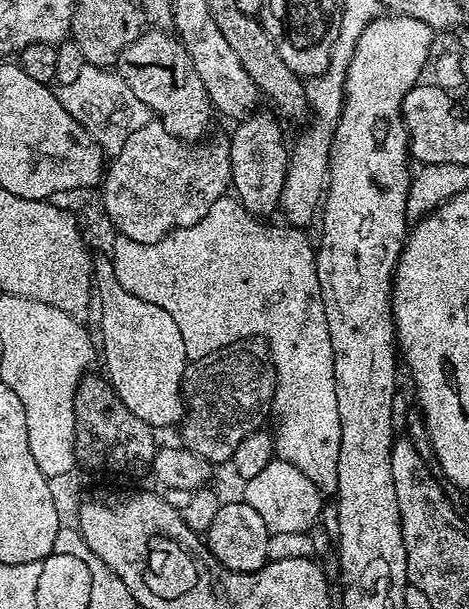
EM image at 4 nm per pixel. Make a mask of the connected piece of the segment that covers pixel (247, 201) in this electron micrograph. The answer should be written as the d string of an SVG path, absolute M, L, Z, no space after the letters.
M254 111L236 125L233 136L228 137L230 144L232 191L236 199L254 218L265 218L268 212L277 212L285 172L289 168L290 153L287 144L281 141L281 128L278 117L272 111Z

